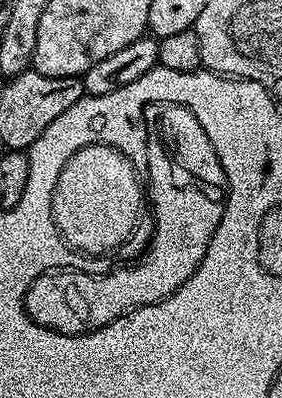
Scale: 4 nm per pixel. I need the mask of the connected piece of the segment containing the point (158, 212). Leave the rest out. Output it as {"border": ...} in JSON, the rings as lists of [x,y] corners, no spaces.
{"border":[[[159,160],[159,162],[156,163],[156,168],[154,169],[156,170],[152,171],[150,174],[150,188],[148,184],[148,201],[149,201],[149,205],[152,207],[152,214],[153,214],[152,233],[150,235],[150,244],[149,246],[146,247],[141,257],[139,257],[137,261],[135,261],[133,264],[126,264],[130,266],[122,266],[119,268],[119,270],[111,269],[109,272],[104,274],[84,274],[77,270],[55,270],[53,273],[42,274],[39,278],[35,278],[33,284],[28,288],[26,292],[26,299],[24,301],[24,305],[26,308],[26,315],[29,316],[29,318],[31,318],[32,321],[36,323],[36,325],[43,326],[44,328],[48,328],[49,330],[54,330],[55,332],[57,332],[57,334],[89,334],[91,330],[99,330],[100,328],[104,328],[108,324],[112,324],[112,320],[116,320],[120,316],[124,316],[125,314],[127,314],[128,312],[132,312],[136,308],[140,308],[141,306],[154,306],[158,302],[163,302],[164,299],[166,299],[168,296],[172,296],[173,294],[175,294],[176,291],[178,291],[178,289],[180,289],[184,285],[184,283],[188,281],[188,279],[191,278],[191,276],[193,276],[193,274],[195,274],[196,271],[198,271],[198,269],[200,268],[200,264],[204,260],[204,252],[208,252],[208,244],[212,240],[212,236],[216,232],[216,228],[218,227],[218,225],[220,224],[220,220],[222,219],[222,207],[224,205],[223,187],[221,185],[214,183],[212,180],[202,180],[202,179],[196,179],[194,177],[190,177],[188,179],[174,178],[173,175],[171,174],[171,169],[169,168],[169,166],[166,165],[166,160]]]}

